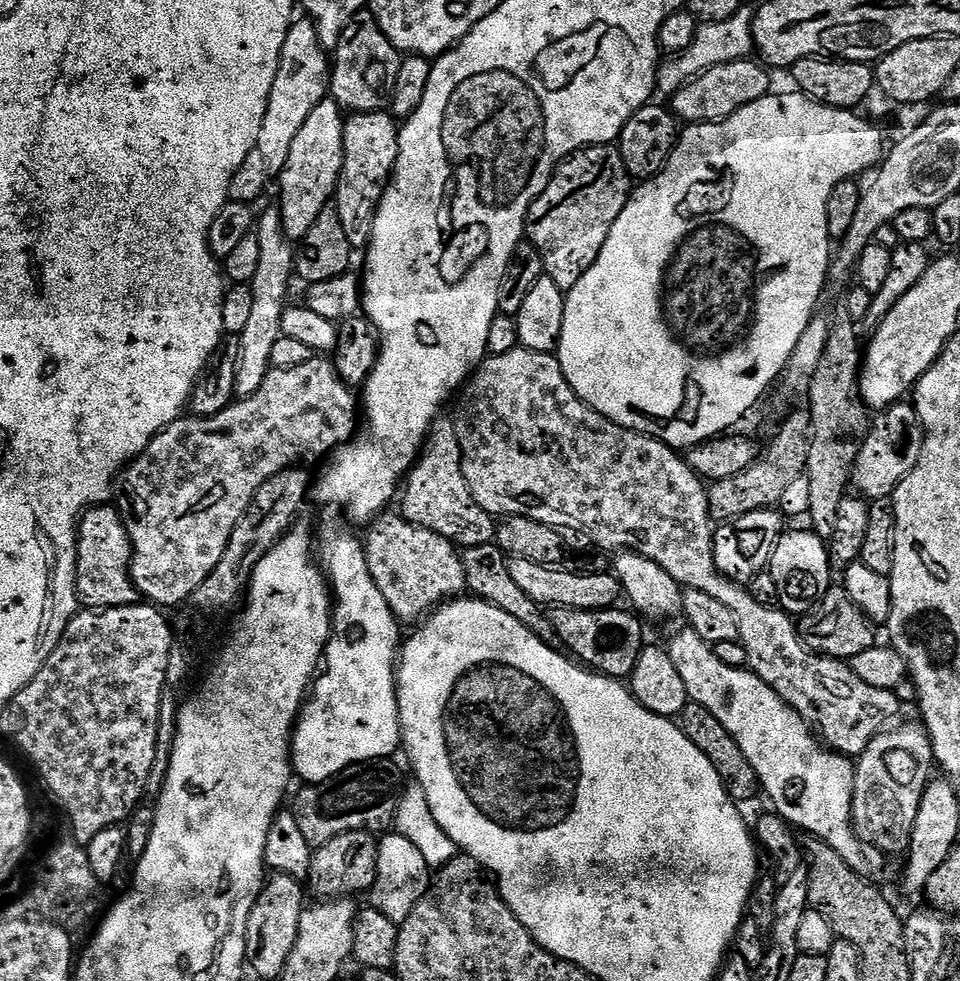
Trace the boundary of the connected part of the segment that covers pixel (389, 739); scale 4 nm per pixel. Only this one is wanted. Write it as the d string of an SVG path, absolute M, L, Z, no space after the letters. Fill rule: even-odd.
M336 516L326 517L320 524L320 536L318 532L318 560L327 575L334 607L332 637L328 639L326 663L315 677L292 733L292 766L295 775L299 779L301 776L305 785L321 784L352 764L395 757L396 748L398 752L402 744L396 697L396 669L398 653L402 647L402 625L390 610L382 590L378 590L374 578L370 576L370 566L366 566L361 537L356 537L351 532L353 529L341 520Z

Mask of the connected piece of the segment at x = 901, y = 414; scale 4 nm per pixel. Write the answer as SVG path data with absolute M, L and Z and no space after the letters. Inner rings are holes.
M911 403L891 404L877 416L880 417L871 421L868 436L864 439L862 450L858 452L852 471L851 487L869 502L891 497L902 478L906 478L906 474L918 466L918 458L922 458L924 446L924 426Z

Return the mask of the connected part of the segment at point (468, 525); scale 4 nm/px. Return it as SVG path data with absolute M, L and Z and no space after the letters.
M440 418L432 425L428 439L402 488L404 519L420 528L442 534L461 549L491 544L496 539L497 521L478 506L462 474L462 446L458 442L455 419Z

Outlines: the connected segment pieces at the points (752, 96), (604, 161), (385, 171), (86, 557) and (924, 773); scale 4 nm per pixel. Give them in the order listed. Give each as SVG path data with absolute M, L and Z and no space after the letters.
M745 58L742 60L730 61L725 64L716 65L706 70L696 79L684 84L676 93L670 97L670 107L681 121L689 125L694 124L715 124L718 120L725 120L730 114L742 110L742 106L750 106L750 102L758 102L764 96L773 91L772 80L768 77L769 69L763 63L755 59Z
M594 144L558 164L546 190L528 207L526 239L542 254L544 275L554 278L565 294L578 286L578 278L602 254L602 246L606 246L606 238L633 191L634 181L622 162L619 147Z
M387 111L358 112L344 121L344 161L336 184L334 207L338 218L342 218L342 230L346 230L346 238L354 250L367 249L372 240L376 207L396 168L399 141L400 128Z
M105 502L87 508L79 517L76 529L76 598L85 609L117 608L123 604L141 603L140 591L132 580L132 543L130 534L115 503Z
M915 723L904 724L901 728L889 727L881 732L855 761L854 820L860 838L888 858L899 852L900 855L907 853L924 787L928 785L934 772L932 743L928 731L923 723Z

